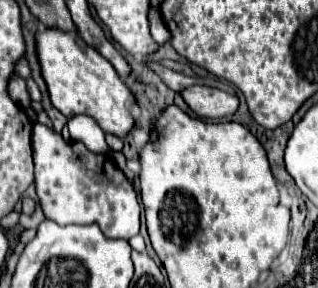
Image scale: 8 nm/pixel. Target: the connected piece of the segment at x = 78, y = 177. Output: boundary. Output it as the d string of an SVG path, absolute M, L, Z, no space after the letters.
M35 123L33 135L31 135L31 147L33 147L33 163L35 163L35 191L39 197L41 211L45 219L57 221L59 225L91 225L97 223L103 231L103 235L111 239L131 239L139 233L139 219L141 219L141 205L137 199L137 193L131 185L131 181L125 177L125 173L111 161L111 155L93 153L89 151L81 141L65 141L61 133L53 131L47 125Z

